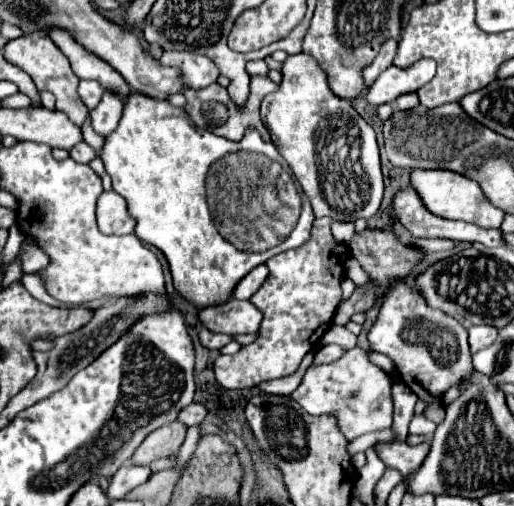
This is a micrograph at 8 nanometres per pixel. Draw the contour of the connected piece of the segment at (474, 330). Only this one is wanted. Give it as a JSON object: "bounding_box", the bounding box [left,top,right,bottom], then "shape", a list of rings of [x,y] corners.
{"bounding_box":[468,326,498,354],"shape":[[[472,326],[468,330],[468,334],[470,334],[470,350],[474,354],[474,352],[490,346],[496,340],[498,330],[496,328],[490,328],[490,326]]]}

